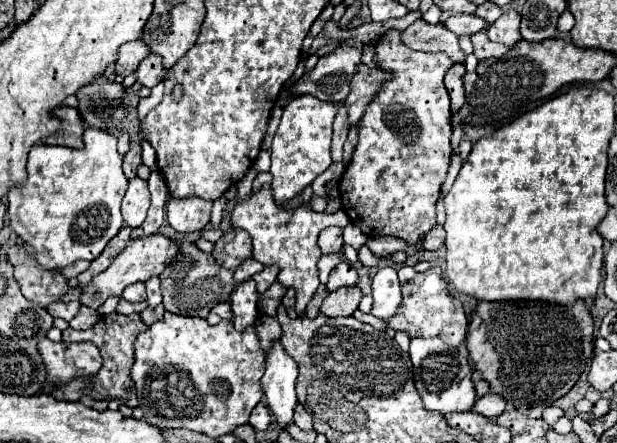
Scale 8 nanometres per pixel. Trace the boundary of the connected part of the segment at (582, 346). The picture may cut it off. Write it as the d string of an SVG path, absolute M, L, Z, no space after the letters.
M479 301L469 323L467 347L473 367L491 385L491 391L507 397L513 407L527 411L535 405L553 405L567 395L583 373L587 361L593 357L593 331L595 319L589 313L585 301L577 301L573 307L563 307L545 301Z

